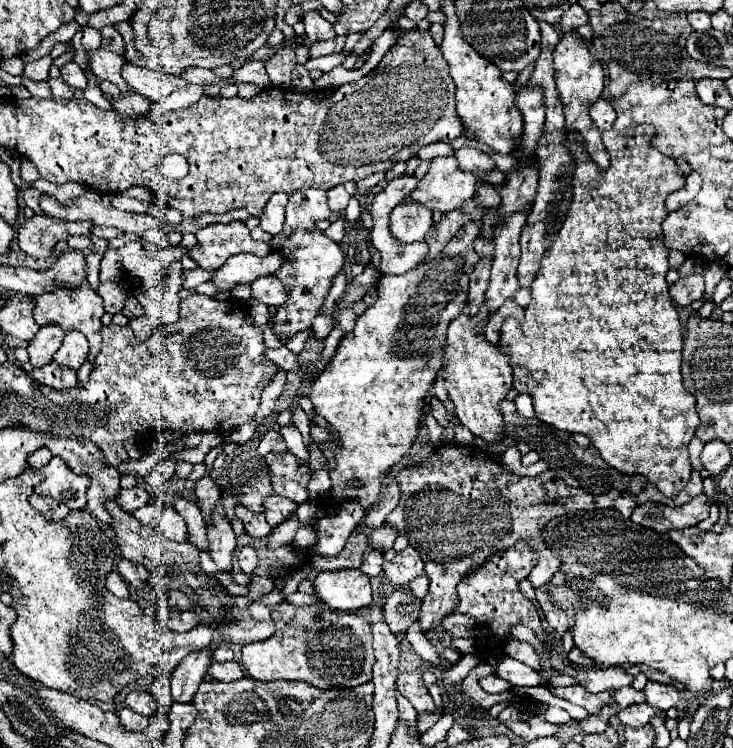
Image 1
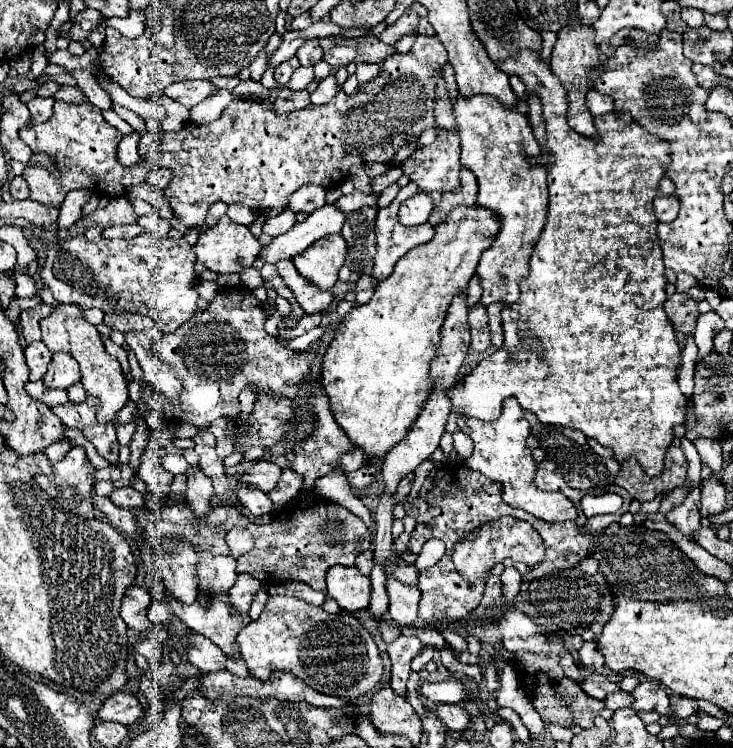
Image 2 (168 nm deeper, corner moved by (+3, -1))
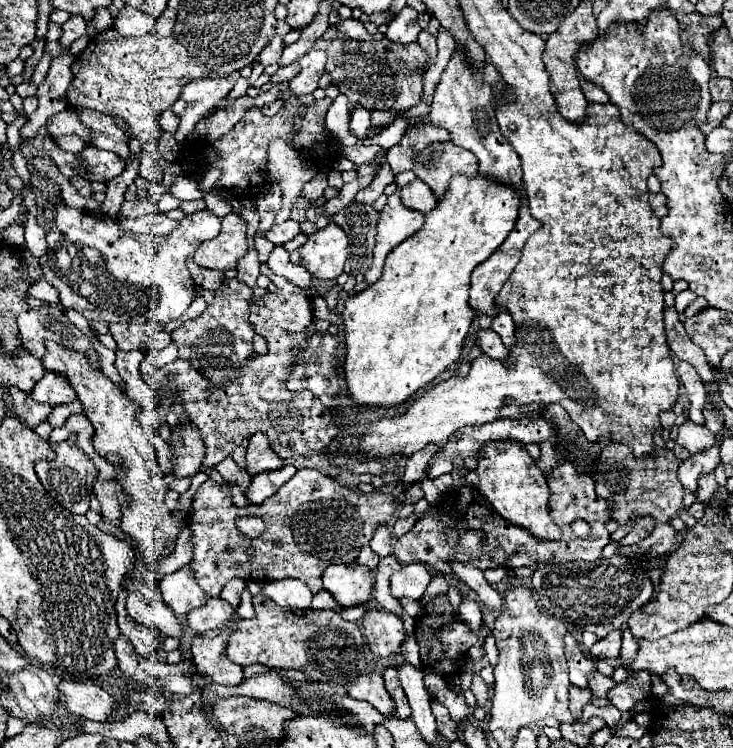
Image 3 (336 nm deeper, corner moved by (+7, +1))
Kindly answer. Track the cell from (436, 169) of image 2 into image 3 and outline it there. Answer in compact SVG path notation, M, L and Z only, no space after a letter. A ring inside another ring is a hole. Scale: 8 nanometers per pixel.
M432 124L418 126L414 130L408 130L402 140L388 150L388 162L396 174L412 170L414 158L418 152L432 148L436 144L448 144L450 142L450 132L446 128L438 128Z

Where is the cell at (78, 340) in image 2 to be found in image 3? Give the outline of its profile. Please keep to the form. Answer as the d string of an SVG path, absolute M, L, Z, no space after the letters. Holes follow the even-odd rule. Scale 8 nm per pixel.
M46 340L44 346L46 346L46 354L42 358L42 364L46 370L58 372L70 380L76 396L84 406L86 418L94 426L92 444L96 452L100 456L116 452L122 458L122 464L128 468L120 484L124 486L124 490L130 494L134 502L130 508L122 512L122 532L132 536L138 542L138 550L142 552L144 562L150 568L154 568L158 560L168 556L168 544L172 538L180 534L180 530L178 530L178 522L172 518L172 512L164 504L164 494L168 490L168 484L164 482L164 474L160 470L154 446L150 444L142 426L138 426L136 422L136 412L140 408L130 398L126 398L122 388L114 384L110 378L106 378L102 370L92 368L86 352L74 352L72 348L66 348L52 340Z

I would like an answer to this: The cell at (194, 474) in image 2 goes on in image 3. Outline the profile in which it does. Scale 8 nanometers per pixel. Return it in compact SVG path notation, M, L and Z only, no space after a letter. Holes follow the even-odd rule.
M192 424L182 426L172 432L170 444L176 450L176 462L174 462L174 476L176 478L194 478L202 470L204 460L204 444L200 440L200 434Z

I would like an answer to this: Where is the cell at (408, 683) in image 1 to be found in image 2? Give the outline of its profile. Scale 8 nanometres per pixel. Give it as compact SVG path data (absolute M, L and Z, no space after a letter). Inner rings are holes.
M440 704L434 706L434 712L450 730L464 732L470 728L470 714L458 704Z

